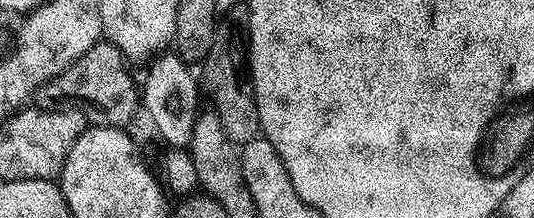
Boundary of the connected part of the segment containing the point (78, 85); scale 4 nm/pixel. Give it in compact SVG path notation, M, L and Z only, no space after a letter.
M99 42L91 46L83 56L76 58L76 62L69 64L59 76L52 77L43 88L37 88L32 97L33 103L37 107L51 110L75 108L77 112L86 116L91 125L125 129L126 123L137 112L140 112L140 88L136 80L134 84L134 76L130 73L129 66L131 67L127 56L116 45L109 42Z

